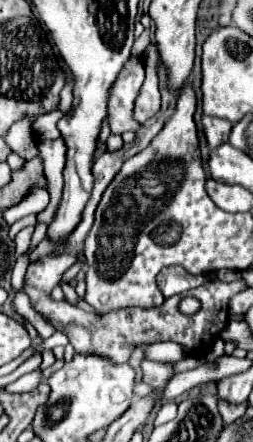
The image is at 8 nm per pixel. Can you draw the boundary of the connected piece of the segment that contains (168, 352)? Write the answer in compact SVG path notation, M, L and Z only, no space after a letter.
M163 341L163 343L151 343L145 347L145 355L151 355L151 359L167 359L167 361L181 361L187 353L183 347L179 347L173 341Z

